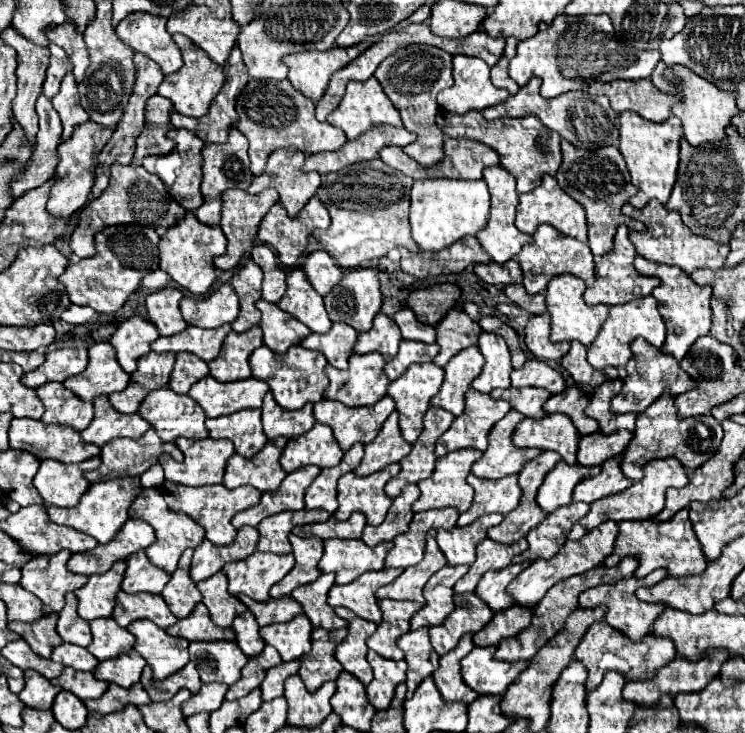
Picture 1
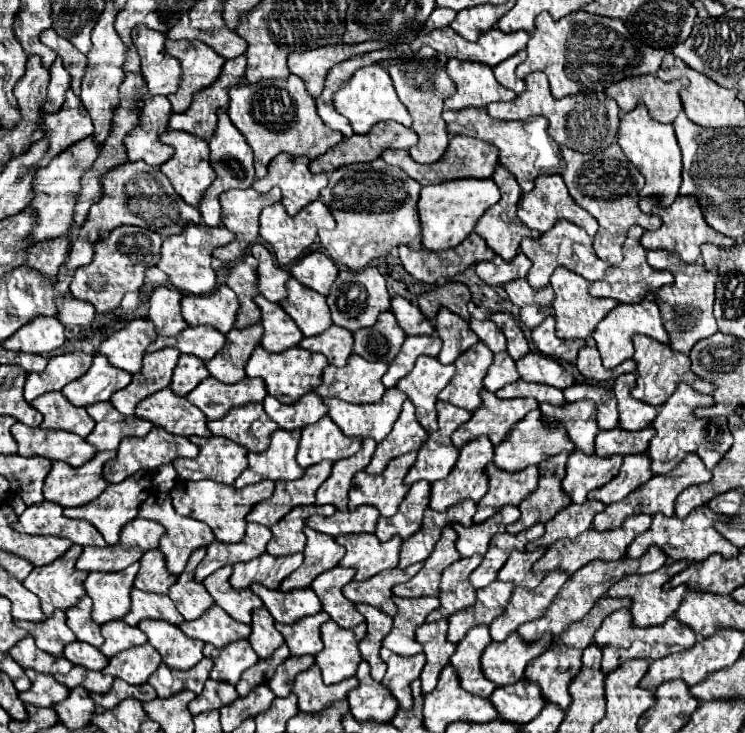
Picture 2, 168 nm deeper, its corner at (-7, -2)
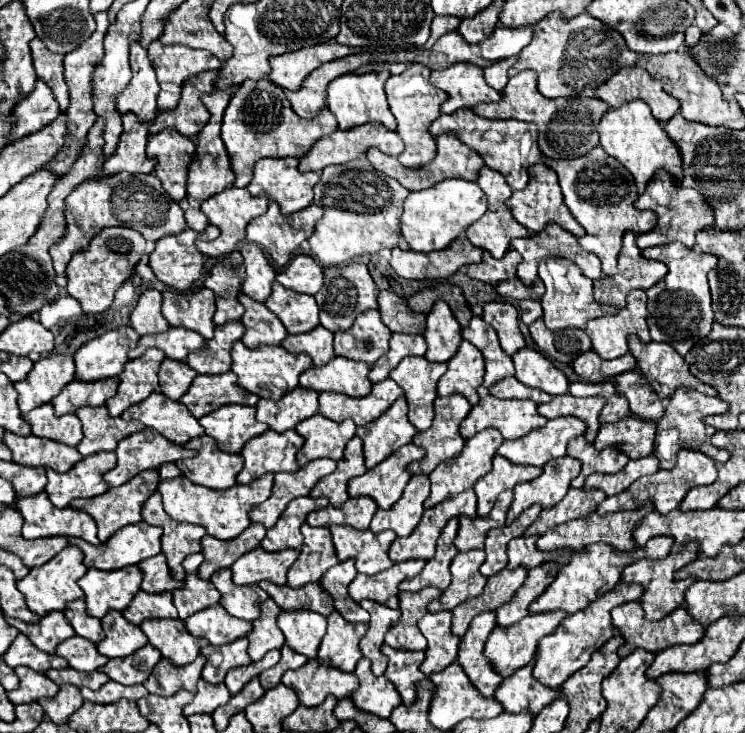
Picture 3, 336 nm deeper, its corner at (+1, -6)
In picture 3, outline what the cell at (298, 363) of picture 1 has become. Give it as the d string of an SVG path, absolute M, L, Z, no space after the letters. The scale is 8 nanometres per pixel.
M242 341L234 343L234 347L232 347L232 371L238 375L240 387L244 387L246 391L250 391L262 399L270 399L270 401L282 399L286 393L290 393L298 387L300 373L304 373L310 367L312 367L312 359L308 359L308 355L304 355L304 353L294 355L294 353L288 353L284 347L248 349Z

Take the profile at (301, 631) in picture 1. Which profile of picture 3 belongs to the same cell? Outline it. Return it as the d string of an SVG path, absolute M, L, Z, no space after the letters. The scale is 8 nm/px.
M314 611L280 613L278 627L284 633L286 645L292 647L292 651L306 655L308 659L316 659L320 639L326 631L326 617Z

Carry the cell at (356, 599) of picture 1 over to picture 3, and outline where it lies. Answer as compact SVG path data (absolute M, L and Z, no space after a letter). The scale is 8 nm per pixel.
M412 559L406 563L396 563L388 571L380 571L380 575L356 575L356 579L348 585L348 593L356 603L370 599L398 609L398 583L416 577L418 571L422 571L424 563L426 561L422 559Z

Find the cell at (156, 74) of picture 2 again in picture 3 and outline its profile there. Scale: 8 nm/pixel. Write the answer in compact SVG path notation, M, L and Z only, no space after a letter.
M138 41L130 47L130 67L134 77L130 85L116 97L116 107L120 113L132 111L144 121L154 121L158 113L156 99L160 93L160 83L146 49Z

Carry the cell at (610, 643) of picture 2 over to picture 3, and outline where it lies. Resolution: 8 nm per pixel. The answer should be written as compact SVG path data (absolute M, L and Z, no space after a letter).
M630 601L630 603L624 603L616 609L612 609L612 625L616 627L616 635L620 635L624 639L624 645L618 649L618 655L624 659L626 655L630 655L636 647L642 647L650 653L658 653L666 647L672 647L672 645L694 645L702 635L704 635L704 627L696 621L690 619L690 615L678 607L674 609L670 615L666 615L660 623L644 623L644 611L640 607L638 601Z

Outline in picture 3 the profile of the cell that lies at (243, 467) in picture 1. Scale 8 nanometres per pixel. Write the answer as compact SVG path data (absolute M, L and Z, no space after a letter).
M268 429L264 435L254 437L242 449L244 469L238 473L238 483L252 483L266 473L294 473L296 453L302 449L304 439L294 431L276 433Z

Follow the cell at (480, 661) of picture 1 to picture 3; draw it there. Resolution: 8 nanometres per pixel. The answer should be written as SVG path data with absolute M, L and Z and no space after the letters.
M550 611L544 615L528 615L524 617L520 623L516 623L514 627L508 629L494 629L492 635L486 641L484 647L484 657L490 661L490 665L494 667L494 671L502 677L508 679L514 671L518 671L520 667L528 665L536 653L538 641L546 635L550 635L552 631L556 631L556 627L560 625L560 621L566 617L564 611Z

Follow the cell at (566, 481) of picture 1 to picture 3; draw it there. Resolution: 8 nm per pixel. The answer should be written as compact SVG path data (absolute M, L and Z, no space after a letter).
M582 435L572 439L572 443L568 443L568 455L582 463L580 475L572 481L574 489L582 489L586 477L592 473L614 475L616 471L620 471L628 463L628 457L624 453L620 453L616 449L604 449L600 453L592 445L588 445Z

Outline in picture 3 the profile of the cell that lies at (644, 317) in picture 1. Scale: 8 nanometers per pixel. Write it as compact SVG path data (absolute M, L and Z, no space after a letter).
M634 289L628 293L628 305L616 315L604 315L592 319L586 327L588 337L592 339L592 349L602 359L616 359L628 353L626 337L638 335L642 343L650 343L650 333L646 325L646 293Z

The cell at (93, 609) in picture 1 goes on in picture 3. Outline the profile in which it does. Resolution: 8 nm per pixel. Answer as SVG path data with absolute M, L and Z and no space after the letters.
M136 565L118 571L98 571L88 569L80 579L80 589L84 591L84 601L88 615L102 619L108 611L124 611L132 597L140 591L142 573Z

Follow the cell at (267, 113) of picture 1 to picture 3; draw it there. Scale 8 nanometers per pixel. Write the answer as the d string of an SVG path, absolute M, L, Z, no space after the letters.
M270 79L244 81L230 97L222 121L222 139L232 161L232 169L236 173L234 185L246 187L252 181L252 169L258 159L262 157L302 159L318 139L334 133L336 129L338 129L336 119L328 109L322 109L322 113L316 119L302 119L292 111L284 89L276 87L276 83L272 83Z

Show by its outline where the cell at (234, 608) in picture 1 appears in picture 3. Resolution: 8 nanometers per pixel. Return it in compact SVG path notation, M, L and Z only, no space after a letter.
M220 569L210 577L212 585L220 591L220 605L234 617L254 621L260 615L260 603L268 599L258 585L238 587L232 583L232 571Z

